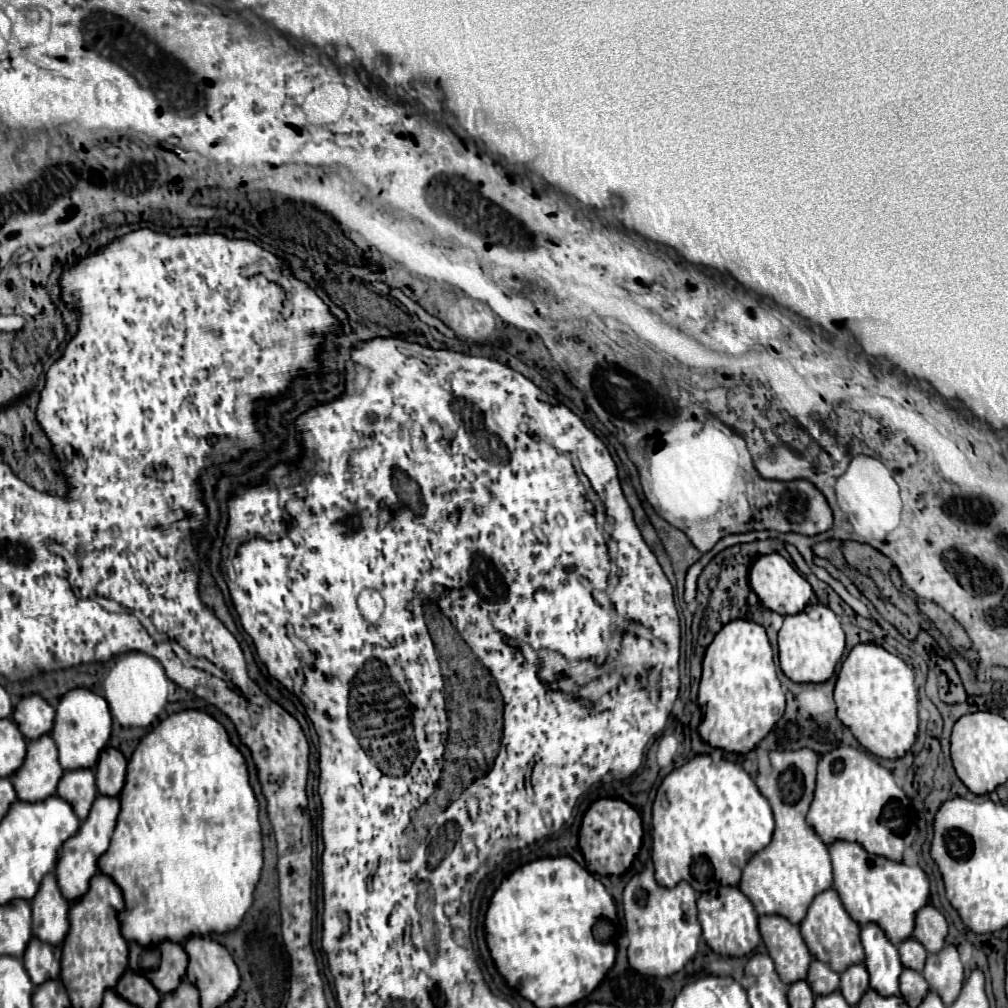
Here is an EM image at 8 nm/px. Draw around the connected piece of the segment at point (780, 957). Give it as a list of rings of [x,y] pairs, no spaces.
[[[761,916],[759,932],[775,962],[775,970],[785,984],[793,984],[807,976],[811,954],[799,932],[787,918],[781,916]]]

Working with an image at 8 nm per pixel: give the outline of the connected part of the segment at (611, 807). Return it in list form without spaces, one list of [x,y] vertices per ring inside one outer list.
[[[603,798],[593,802],[583,814],[583,822],[579,828],[579,848],[585,856],[585,868],[601,876],[625,872],[639,852],[641,836],[641,816],[631,804],[619,798]]]

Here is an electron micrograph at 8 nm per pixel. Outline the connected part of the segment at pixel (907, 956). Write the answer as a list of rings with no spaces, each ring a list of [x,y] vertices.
[[[907,938],[897,948],[899,948],[899,956],[901,956],[901,962],[903,962],[905,968],[911,968],[911,970],[917,970],[917,972],[923,970],[927,952],[921,946],[921,942],[917,942],[913,938]]]

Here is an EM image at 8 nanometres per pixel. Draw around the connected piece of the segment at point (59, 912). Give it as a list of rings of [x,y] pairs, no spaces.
[[[45,874],[37,894],[31,900],[33,910],[33,936],[41,938],[41,942],[61,944],[69,930],[69,902],[65,902],[55,874]]]

